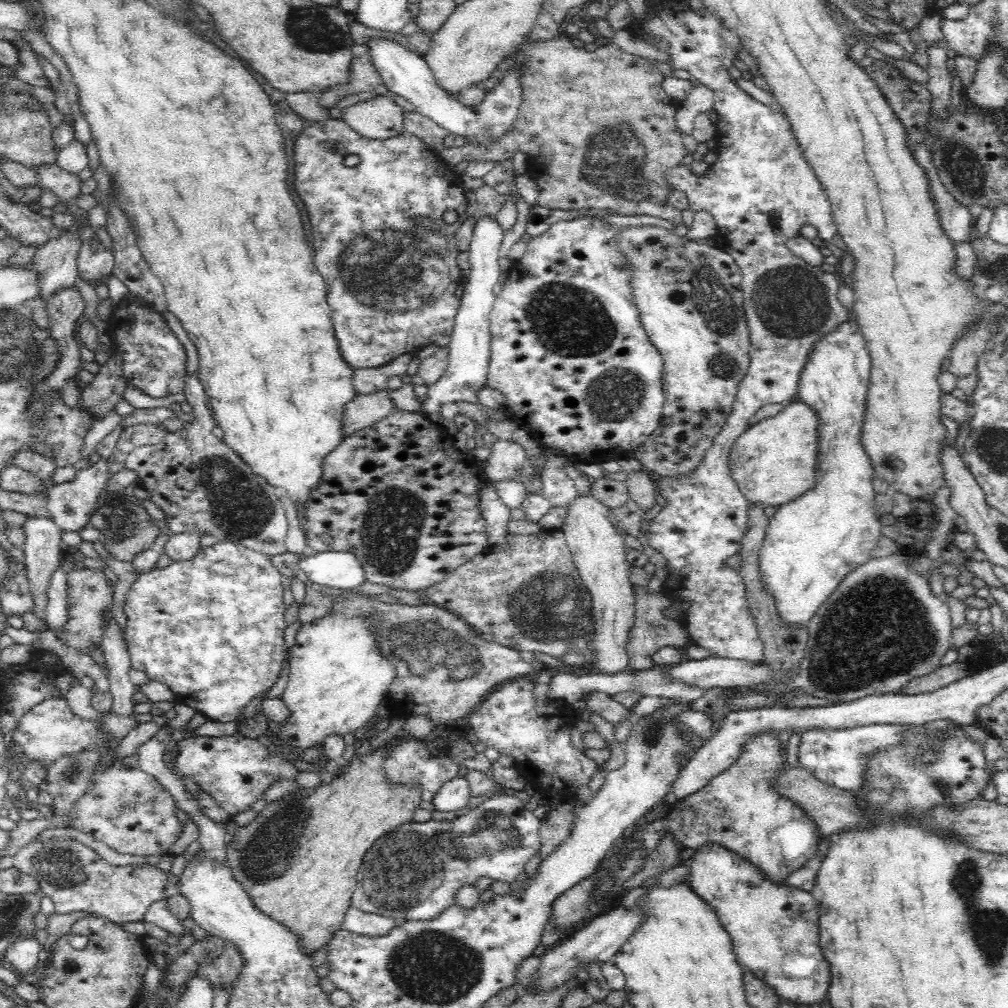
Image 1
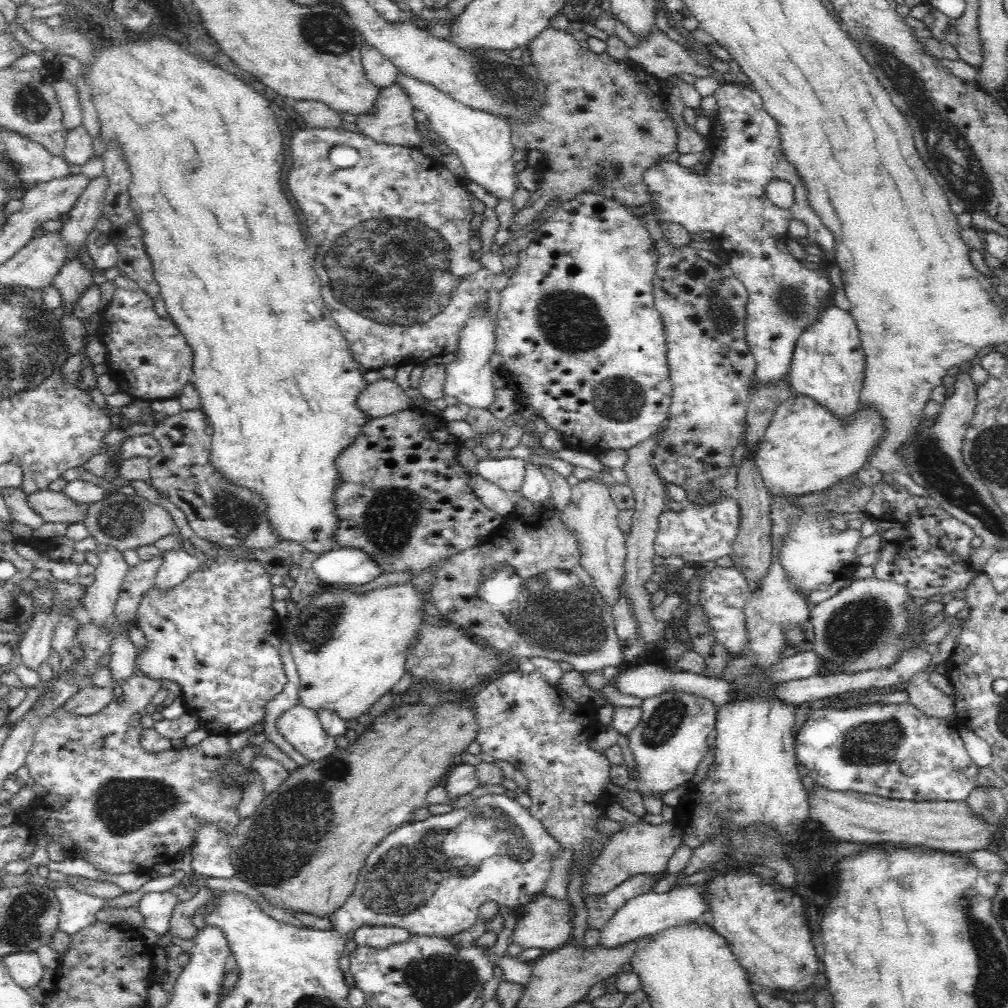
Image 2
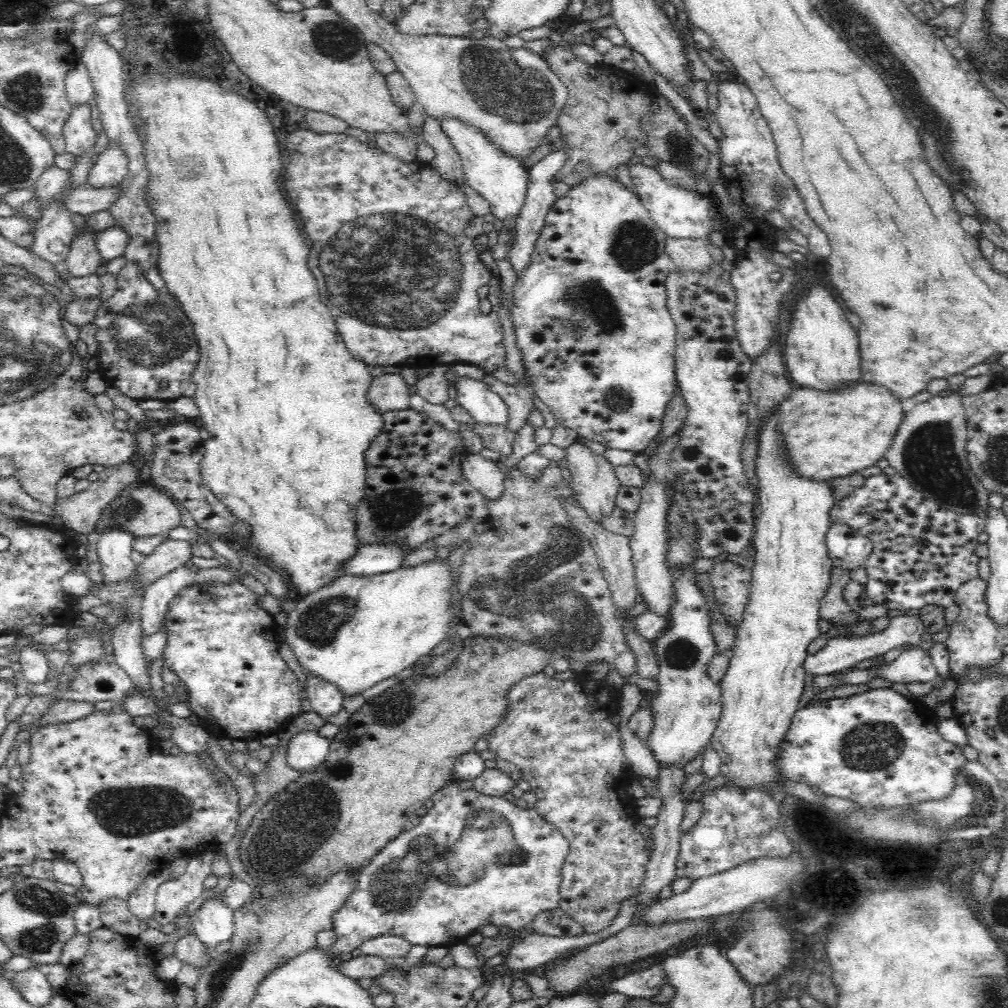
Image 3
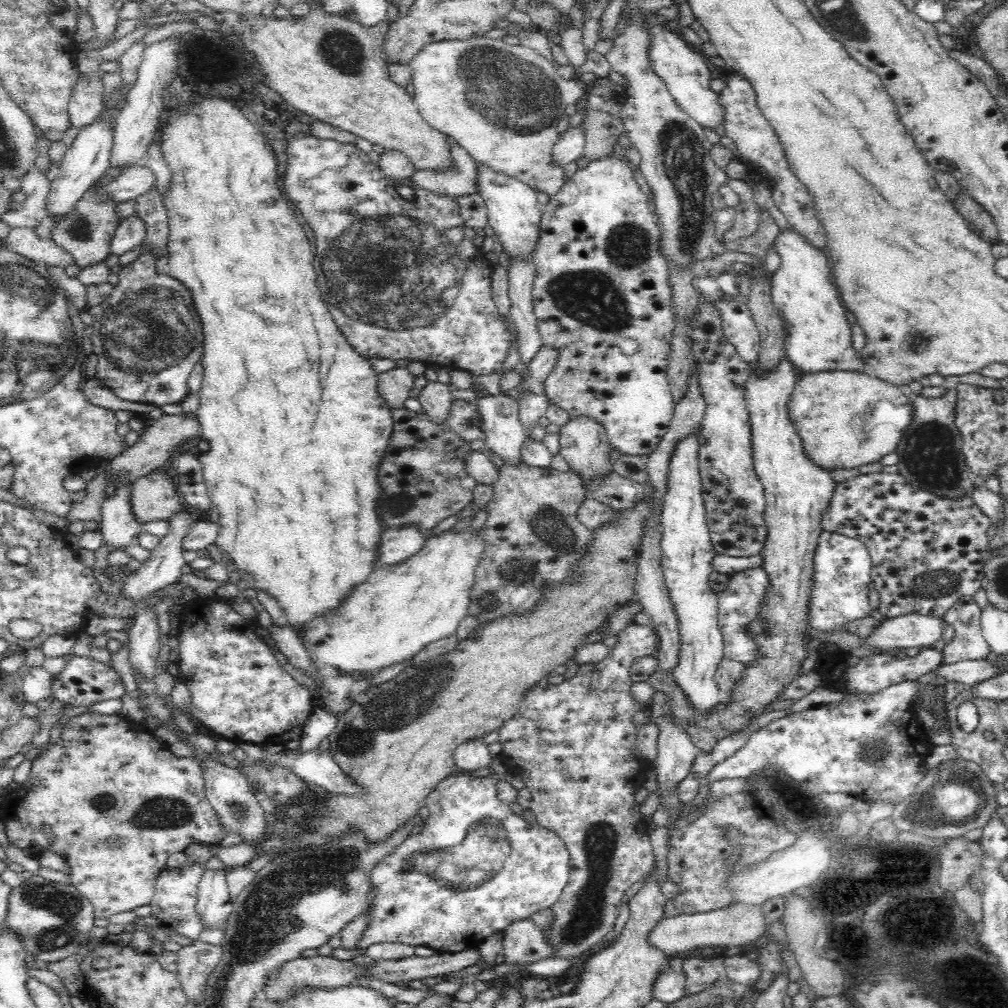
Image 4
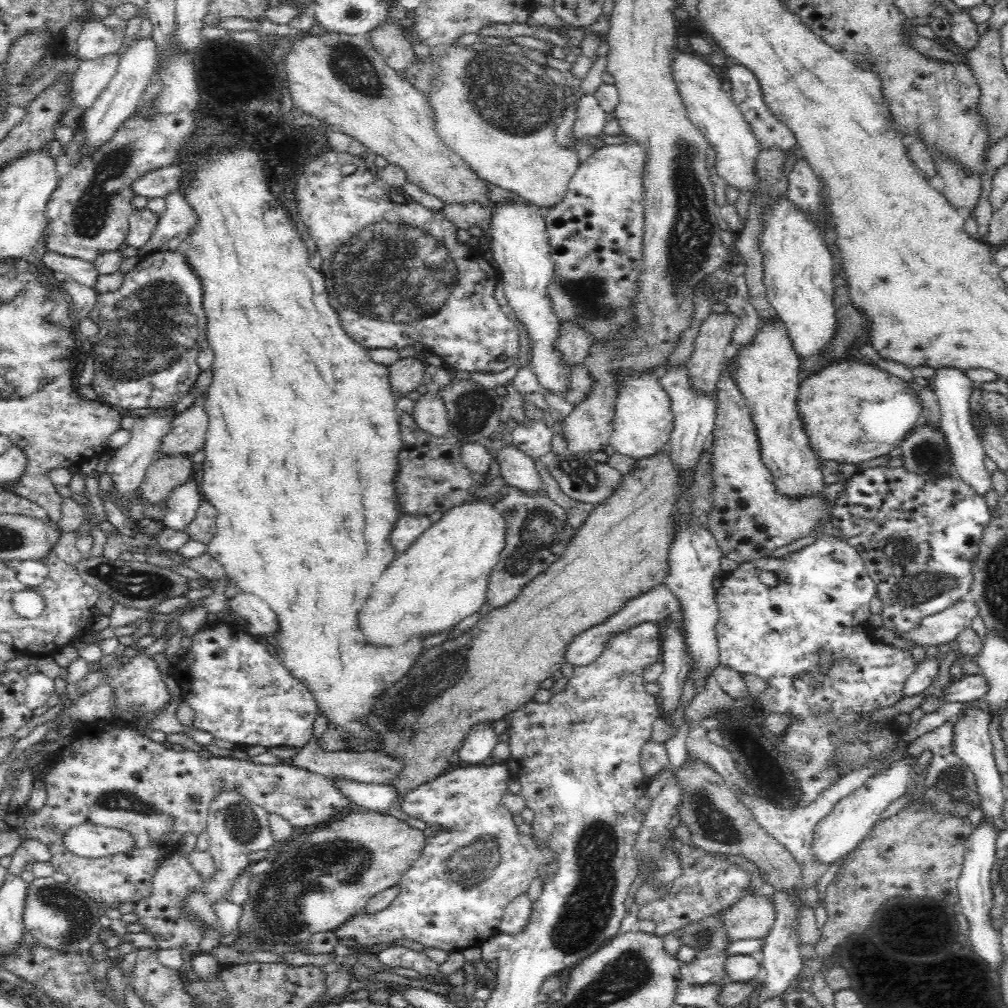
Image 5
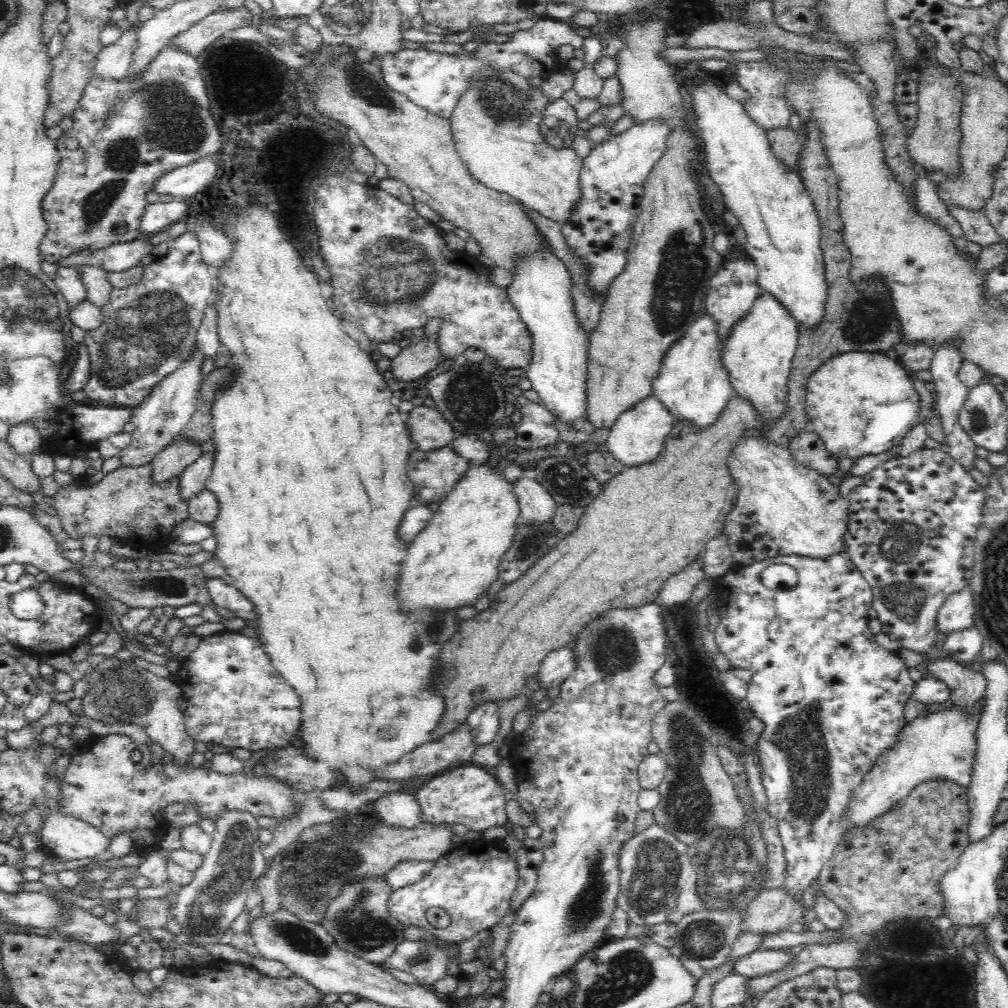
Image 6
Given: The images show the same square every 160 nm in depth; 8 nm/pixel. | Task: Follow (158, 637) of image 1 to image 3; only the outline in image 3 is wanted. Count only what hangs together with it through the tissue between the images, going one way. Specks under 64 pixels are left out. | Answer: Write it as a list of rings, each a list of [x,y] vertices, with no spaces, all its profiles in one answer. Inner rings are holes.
[[[234,582],[228,586],[212,586],[212,584],[194,584],[190,588],[184,588],[180,592],[180,596],[173,598],[167,608],[168,614],[162,622],[162,628],[168,632],[168,644],[163,651],[163,660],[166,673],[175,673],[179,678],[179,682],[186,689],[189,699],[187,704],[193,714],[198,716],[199,725],[208,732],[210,736],[216,738],[230,738],[231,740],[256,741],[262,736],[278,735],[283,731],[297,716],[304,711],[301,709],[300,703],[300,687],[298,677],[292,671],[286,662],[278,655],[279,642],[276,642],[276,625],[275,617],[264,610],[260,610],[256,606],[256,598],[258,594],[250,592],[242,582]]]

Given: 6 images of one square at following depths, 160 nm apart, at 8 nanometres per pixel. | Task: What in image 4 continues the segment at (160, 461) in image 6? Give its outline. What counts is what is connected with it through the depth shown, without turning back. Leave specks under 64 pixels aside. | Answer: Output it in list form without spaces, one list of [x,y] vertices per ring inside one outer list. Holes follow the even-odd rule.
[[[159,467],[133,481],[130,505],[137,522],[166,519],[185,505],[177,491],[174,472]]]

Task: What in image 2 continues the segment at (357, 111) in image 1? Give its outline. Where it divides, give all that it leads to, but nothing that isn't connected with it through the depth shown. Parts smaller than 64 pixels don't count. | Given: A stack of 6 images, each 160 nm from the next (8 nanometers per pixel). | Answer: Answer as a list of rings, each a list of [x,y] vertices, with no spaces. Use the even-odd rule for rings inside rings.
[[[397,83],[390,84],[390,86],[380,90],[378,100],[375,102],[374,112],[372,114],[358,115],[355,124],[360,128],[360,133],[373,138],[379,143],[402,145],[418,149],[428,143],[428,145],[434,145],[442,155],[452,153],[452,149],[443,142],[432,140],[429,137],[423,138],[417,131],[417,121],[413,117],[414,109],[410,97],[406,95],[406,92],[403,92],[403,88]]]

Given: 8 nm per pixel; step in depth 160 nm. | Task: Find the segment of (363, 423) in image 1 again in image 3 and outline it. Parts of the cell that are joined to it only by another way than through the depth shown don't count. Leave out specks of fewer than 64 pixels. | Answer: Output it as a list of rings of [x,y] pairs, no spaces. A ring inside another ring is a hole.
[[[383,374],[371,382],[367,398],[380,412],[406,410],[409,408],[409,385],[401,374]]]

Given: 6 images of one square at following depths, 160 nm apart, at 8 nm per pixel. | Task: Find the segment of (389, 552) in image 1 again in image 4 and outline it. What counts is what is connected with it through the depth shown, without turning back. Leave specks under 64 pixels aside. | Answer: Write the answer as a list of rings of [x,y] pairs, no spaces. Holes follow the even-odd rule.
[[[406,407],[391,409],[393,414],[394,434],[390,438],[385,455],[377,468],[378,484],[382,494],[378,498],[378,516],[386,528],[415,525],[419,530],[435,527],[441,520],[468,510],[473,499],[473,490],[477,482],[467,473],[464,459],[471,450],[470,444],[456,435],[445,423],[430,421],[428,415],[421,411],[410,411]]]

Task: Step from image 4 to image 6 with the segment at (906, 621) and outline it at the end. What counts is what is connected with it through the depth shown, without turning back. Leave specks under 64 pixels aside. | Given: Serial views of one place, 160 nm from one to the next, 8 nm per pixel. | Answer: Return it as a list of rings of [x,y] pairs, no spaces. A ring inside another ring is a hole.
[[[969,585],[950,594],[937,614],[937,632],[964,630],[973,624],[975,602]]]

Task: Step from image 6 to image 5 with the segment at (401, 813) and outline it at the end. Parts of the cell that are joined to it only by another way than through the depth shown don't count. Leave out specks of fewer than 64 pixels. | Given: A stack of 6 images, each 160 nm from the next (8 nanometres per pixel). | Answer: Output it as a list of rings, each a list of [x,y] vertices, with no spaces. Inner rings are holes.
[[[338,780],[335,782],[340,793],[350,798],[353,806],[362,807],[366,811],[386,816],[391,808],[401,807],[402,797],[398,797],[398,791],[390,785],[378,785],[372,783],[356,783],[351,780]]]

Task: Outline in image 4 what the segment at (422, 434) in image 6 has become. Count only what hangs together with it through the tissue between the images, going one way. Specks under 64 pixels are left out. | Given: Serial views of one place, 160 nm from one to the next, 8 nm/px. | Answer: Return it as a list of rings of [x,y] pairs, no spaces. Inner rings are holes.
[[[429,382],[421,388],[417,399],[420,402],[422,412],[428,415],[430,421],[442,424],[448,418],[451,409],[452,394],[447,385],[437,382]]]

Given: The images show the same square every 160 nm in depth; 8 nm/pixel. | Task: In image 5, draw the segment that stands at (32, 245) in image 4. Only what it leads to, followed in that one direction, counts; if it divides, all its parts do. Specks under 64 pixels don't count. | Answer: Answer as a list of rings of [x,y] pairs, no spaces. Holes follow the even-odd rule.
[[[46,252],[42,256],[42,262],[51,270],[63,272],[67,281],[76,281],[82,286],[94,289],[97,278],[101,275],[95,269],[93,261],[85,261],[81,258],[70,258],[56,253]]]

